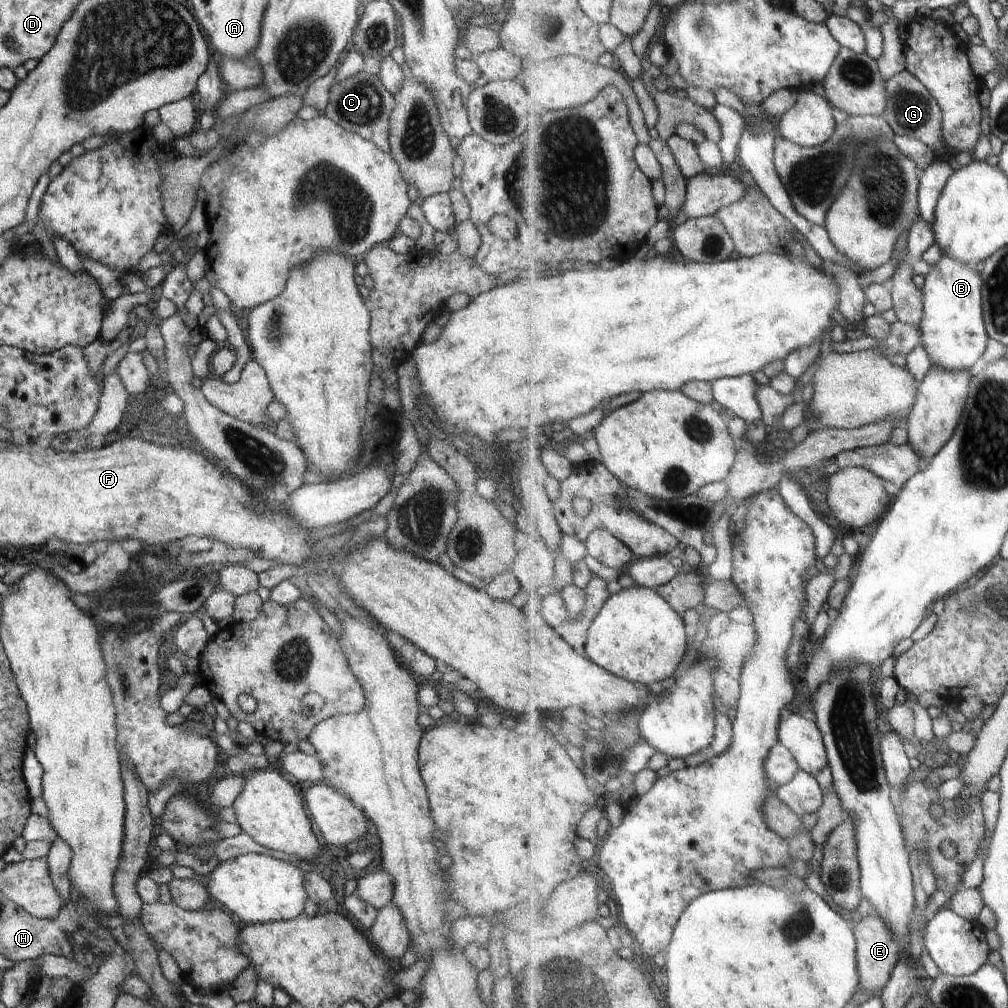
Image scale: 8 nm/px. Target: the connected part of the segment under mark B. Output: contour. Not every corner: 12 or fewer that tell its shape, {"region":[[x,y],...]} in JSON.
{"region":[[942,253],[925,276],[933,366],[972,370],[991,338],[980,272]]}

